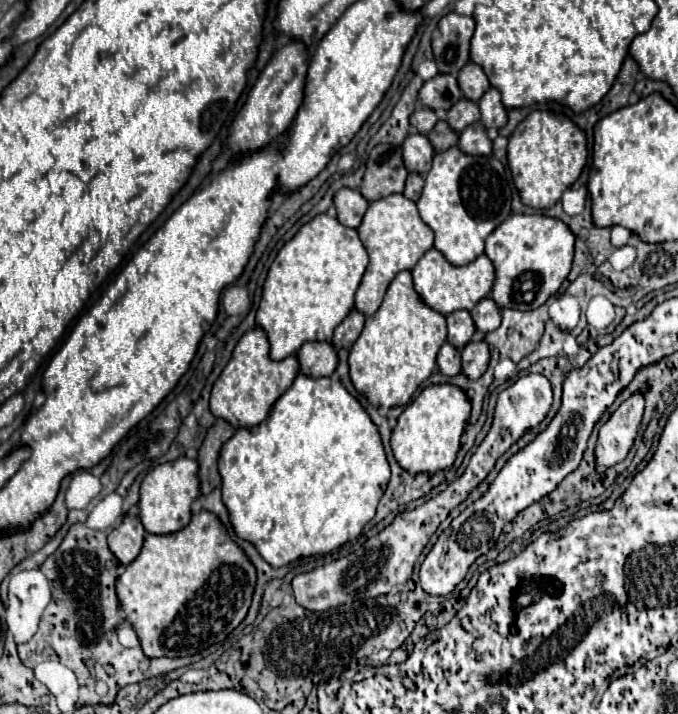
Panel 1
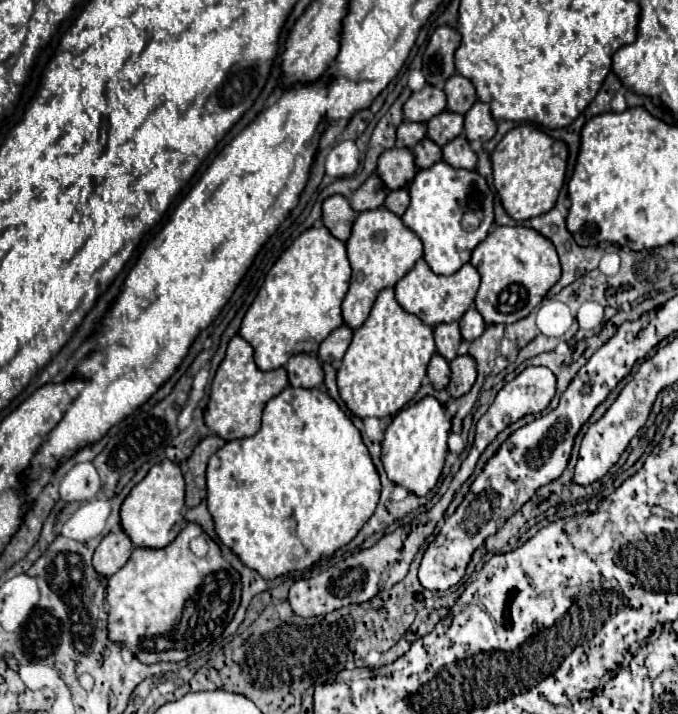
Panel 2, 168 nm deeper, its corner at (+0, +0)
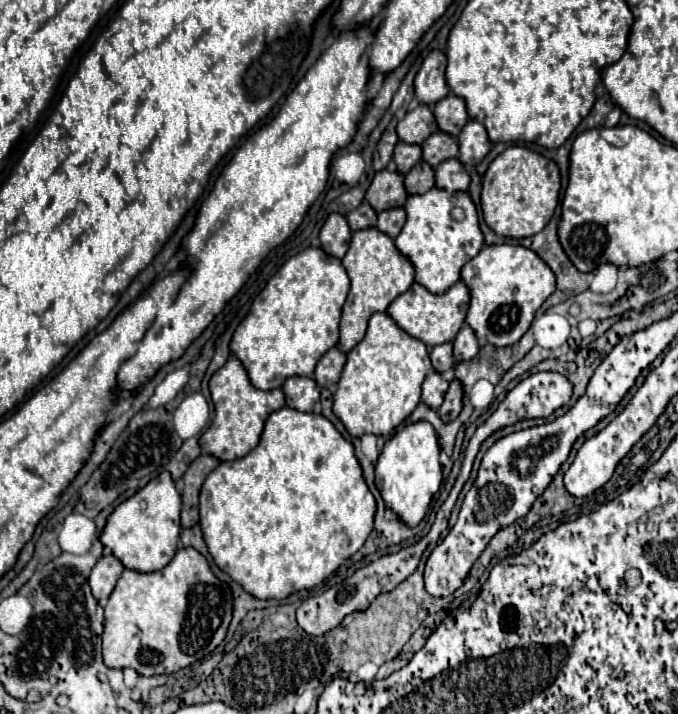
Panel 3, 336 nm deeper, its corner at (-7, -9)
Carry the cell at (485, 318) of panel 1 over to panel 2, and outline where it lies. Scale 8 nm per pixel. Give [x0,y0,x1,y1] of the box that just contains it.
[460,308,486,342]

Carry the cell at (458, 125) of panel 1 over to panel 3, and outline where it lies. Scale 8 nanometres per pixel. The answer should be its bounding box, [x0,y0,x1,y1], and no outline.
[421,131,459,167]

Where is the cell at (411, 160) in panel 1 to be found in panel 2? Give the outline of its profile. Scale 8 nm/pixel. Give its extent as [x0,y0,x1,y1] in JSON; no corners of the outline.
[376,146,418,190]

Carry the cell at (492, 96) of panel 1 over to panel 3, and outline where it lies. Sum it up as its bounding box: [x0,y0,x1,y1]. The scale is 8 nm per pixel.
[457,121,491,167]

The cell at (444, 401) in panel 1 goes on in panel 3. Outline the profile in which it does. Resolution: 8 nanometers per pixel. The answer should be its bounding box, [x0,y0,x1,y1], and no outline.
[375,421,441,527]

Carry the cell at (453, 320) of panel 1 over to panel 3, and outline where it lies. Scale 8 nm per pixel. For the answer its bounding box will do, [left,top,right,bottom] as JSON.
[429,343,455,373]

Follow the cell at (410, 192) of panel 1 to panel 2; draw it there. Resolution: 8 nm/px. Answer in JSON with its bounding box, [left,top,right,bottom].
[384,188,408,216]

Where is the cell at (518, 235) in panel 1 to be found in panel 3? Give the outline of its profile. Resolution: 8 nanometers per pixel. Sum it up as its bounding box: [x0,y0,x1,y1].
[461,243,555,347]

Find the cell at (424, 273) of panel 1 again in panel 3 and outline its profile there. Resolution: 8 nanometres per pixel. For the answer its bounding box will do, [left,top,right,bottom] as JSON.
[387,281,469,347]

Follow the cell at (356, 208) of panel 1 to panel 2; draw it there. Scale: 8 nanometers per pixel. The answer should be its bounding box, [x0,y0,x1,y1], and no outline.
[322,194,356,240]

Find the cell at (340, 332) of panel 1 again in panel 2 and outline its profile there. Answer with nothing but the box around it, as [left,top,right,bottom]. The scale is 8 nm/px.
[318,324,352,362]

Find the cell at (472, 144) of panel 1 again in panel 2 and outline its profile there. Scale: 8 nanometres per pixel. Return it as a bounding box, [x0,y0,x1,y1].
[442,134,478,168]

